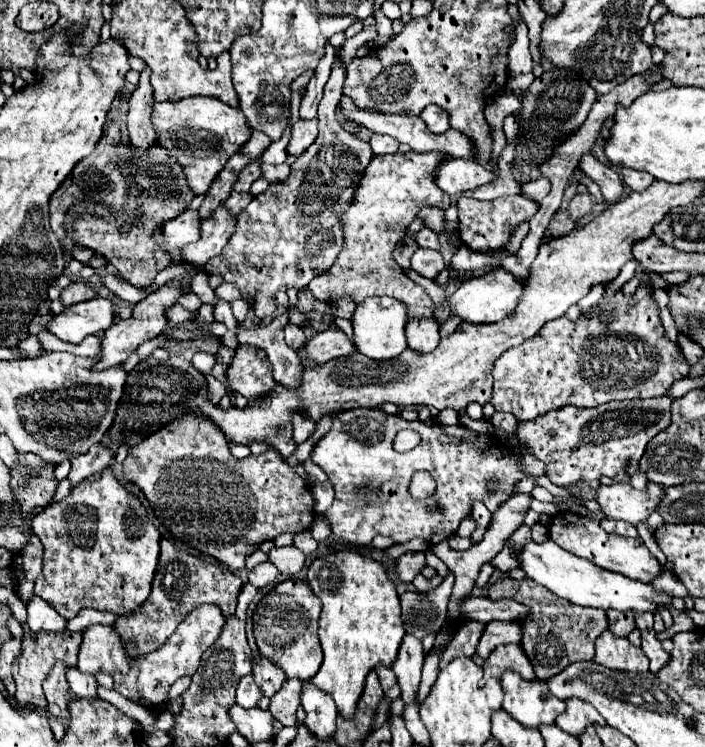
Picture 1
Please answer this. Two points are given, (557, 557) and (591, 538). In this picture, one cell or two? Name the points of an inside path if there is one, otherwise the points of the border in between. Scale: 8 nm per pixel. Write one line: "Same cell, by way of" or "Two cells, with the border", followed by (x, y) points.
Two cells, with the border (550, 538), (562, 549), (573, 553), (576, 557), (587, 559), (598, 565), (598, 567), (602, 567), (602, 569), (607, 569), (629, 578)

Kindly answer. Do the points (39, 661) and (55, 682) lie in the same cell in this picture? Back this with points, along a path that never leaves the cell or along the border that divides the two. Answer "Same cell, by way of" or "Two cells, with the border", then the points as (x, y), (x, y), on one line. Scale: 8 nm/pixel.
Two cells, with the border (48, 716), (46, 709), (47, 701), (43, 692), (43, 680), (46, 679), (51, 666), (54, 666), (56, 661), (62, 660), (65, 666)

